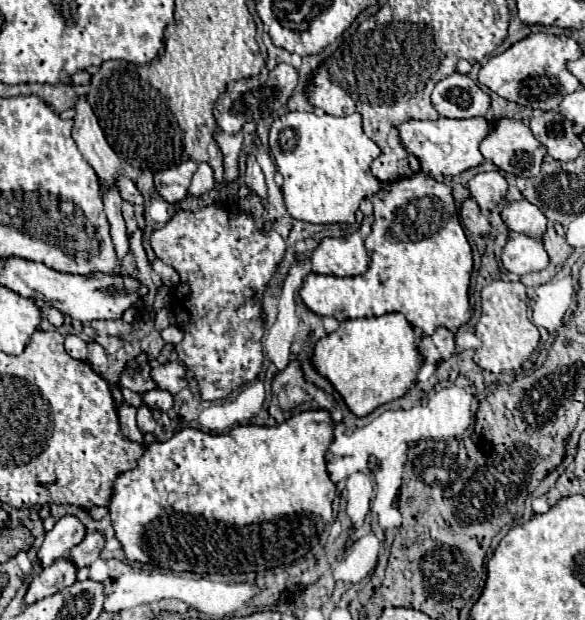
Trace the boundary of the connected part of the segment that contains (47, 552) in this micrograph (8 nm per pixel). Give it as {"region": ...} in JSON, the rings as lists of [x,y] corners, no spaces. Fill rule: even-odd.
{"region":[[[65,516],[57,520],[51,532],[45,534],[45,540],[37,552],[37,562],[41,568],[51,566],[55,560],[67,558],[69,550],[85,538],[85,528],[75,516]]]}

